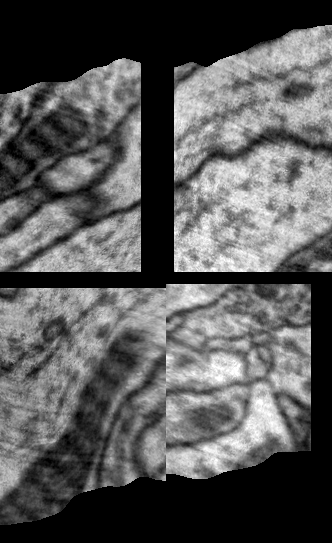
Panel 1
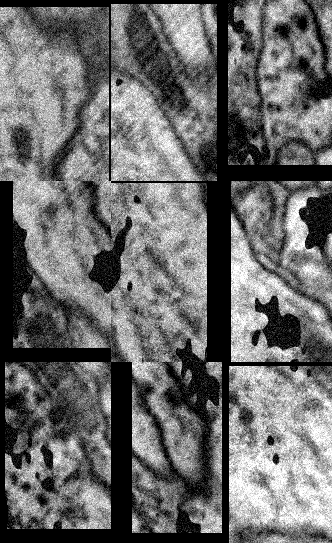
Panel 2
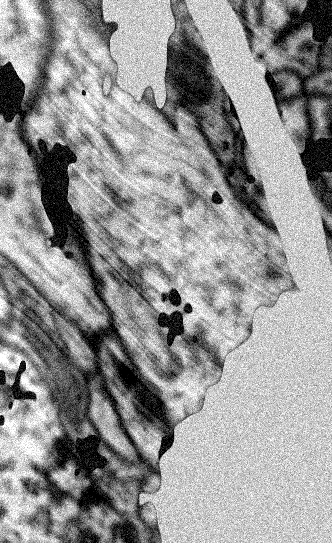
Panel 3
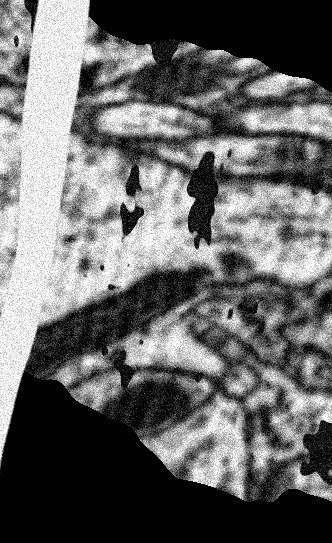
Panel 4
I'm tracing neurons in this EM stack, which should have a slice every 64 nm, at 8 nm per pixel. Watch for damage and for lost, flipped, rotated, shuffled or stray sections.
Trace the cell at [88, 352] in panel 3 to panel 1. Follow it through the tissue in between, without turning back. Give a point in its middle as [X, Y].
[64, 178]

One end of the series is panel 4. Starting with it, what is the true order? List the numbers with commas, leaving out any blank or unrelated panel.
4, 1, 2, 3

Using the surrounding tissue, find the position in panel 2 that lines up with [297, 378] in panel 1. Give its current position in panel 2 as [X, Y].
[319, 119]

